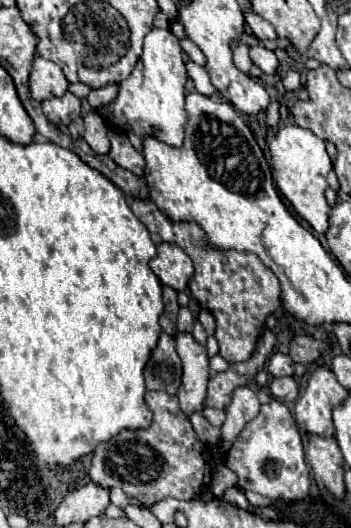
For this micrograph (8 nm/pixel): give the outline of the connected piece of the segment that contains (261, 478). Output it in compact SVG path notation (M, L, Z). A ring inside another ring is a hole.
M272 400L260 406L260 414L250 420L224 456L224 466L238 474L242 490L252 490L272 500L304 500L310 488L310 472L304 460L302 438L290 410Z

